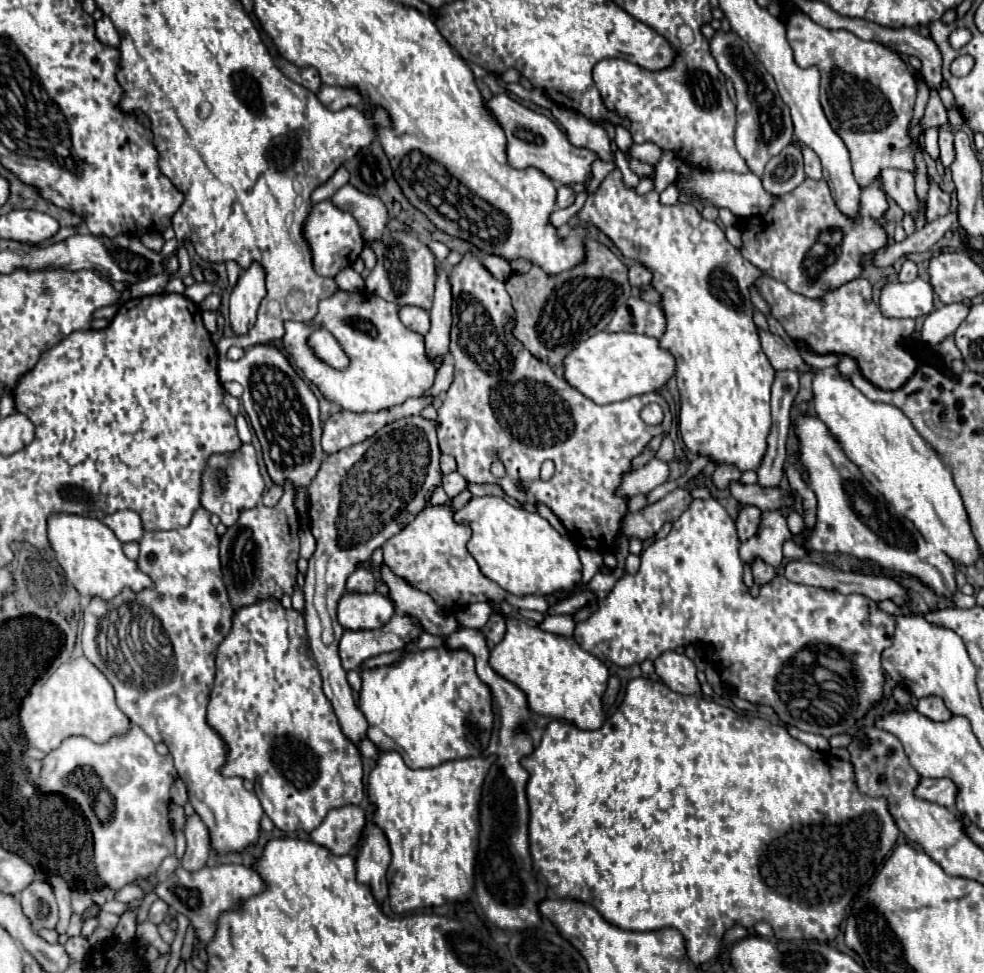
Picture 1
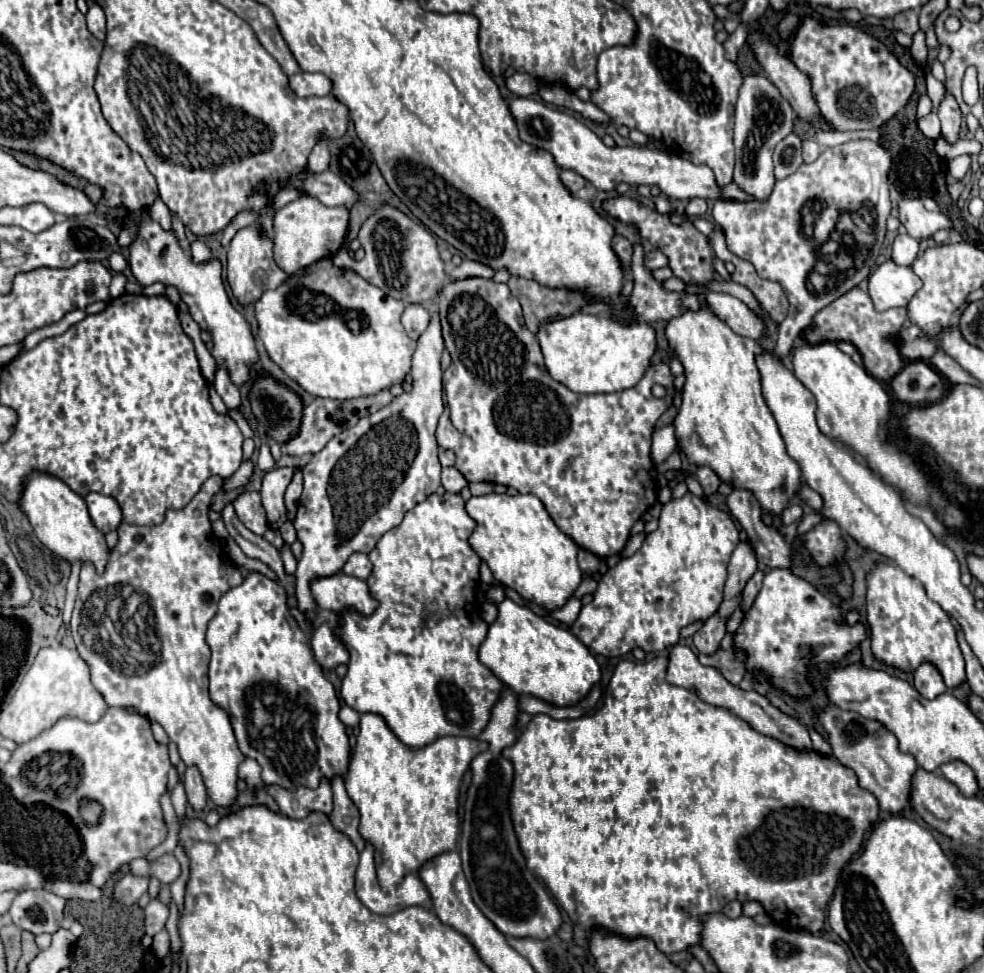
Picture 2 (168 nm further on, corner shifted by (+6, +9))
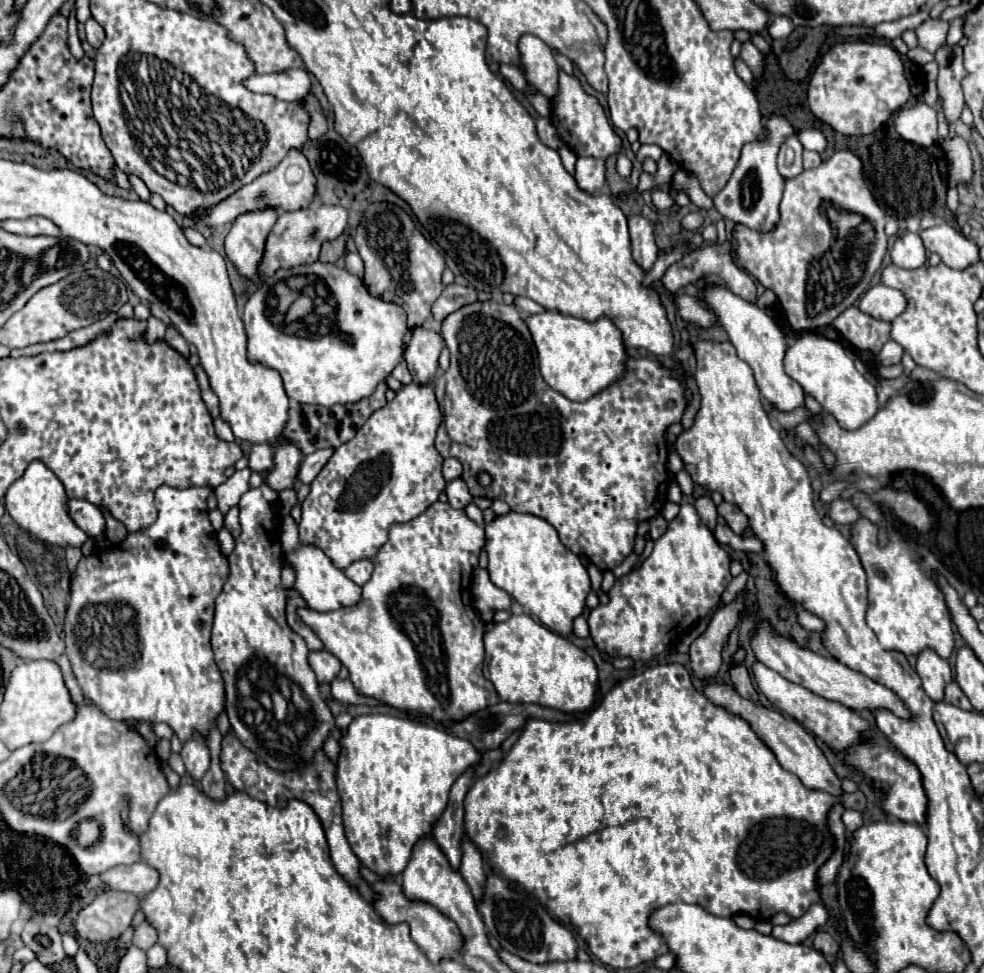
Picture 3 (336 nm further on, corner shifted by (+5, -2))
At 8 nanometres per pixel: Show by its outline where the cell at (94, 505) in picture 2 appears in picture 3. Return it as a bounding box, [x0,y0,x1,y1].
[68,499,106,557]

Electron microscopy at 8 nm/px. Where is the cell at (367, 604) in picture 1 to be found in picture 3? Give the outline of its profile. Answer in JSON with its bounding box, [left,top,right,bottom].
[286,545,362,611]

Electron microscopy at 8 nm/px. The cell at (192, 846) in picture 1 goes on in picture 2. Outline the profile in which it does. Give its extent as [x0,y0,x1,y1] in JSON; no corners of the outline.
[185,766,207,812]

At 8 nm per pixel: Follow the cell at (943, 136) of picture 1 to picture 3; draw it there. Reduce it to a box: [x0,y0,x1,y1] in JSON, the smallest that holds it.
[894,103,938,147]

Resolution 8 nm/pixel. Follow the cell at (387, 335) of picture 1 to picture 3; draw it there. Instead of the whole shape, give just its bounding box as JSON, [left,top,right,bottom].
[242,263,408,405]

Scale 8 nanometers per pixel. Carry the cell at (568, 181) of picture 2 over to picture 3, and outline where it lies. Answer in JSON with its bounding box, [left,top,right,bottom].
[574,157,606,193]

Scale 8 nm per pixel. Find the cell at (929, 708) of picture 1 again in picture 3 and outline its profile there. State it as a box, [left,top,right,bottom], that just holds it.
[916,649,952,703]

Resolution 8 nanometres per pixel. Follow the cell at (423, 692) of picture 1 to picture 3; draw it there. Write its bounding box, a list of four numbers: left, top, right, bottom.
[298,501,500,725]

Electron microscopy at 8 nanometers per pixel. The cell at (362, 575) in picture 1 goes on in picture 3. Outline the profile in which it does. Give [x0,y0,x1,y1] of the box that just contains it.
[344,559,374,585]

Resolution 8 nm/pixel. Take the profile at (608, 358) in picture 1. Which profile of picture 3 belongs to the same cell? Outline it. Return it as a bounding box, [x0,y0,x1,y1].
[526,311,626,401]

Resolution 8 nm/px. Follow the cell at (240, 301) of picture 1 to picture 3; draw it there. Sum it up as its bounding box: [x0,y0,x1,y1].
[226,211,278,285]

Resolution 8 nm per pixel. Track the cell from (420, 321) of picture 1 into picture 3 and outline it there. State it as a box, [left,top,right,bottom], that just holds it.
[406,325,442,383]

